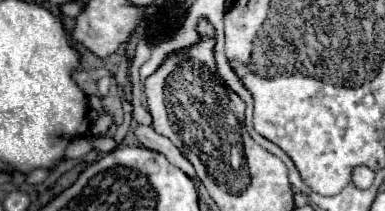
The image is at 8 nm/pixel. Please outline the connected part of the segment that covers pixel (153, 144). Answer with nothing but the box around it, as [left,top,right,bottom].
[136,126,196,180]

